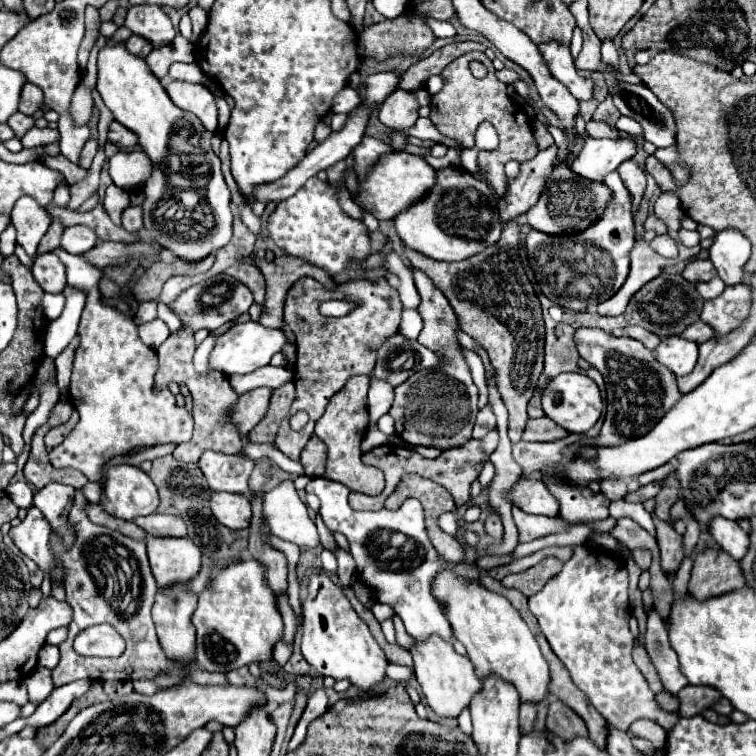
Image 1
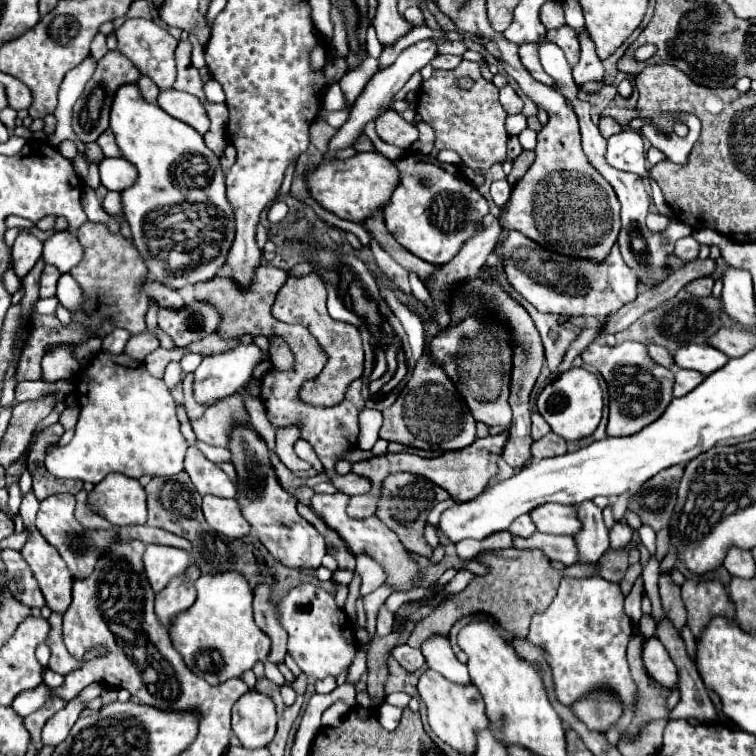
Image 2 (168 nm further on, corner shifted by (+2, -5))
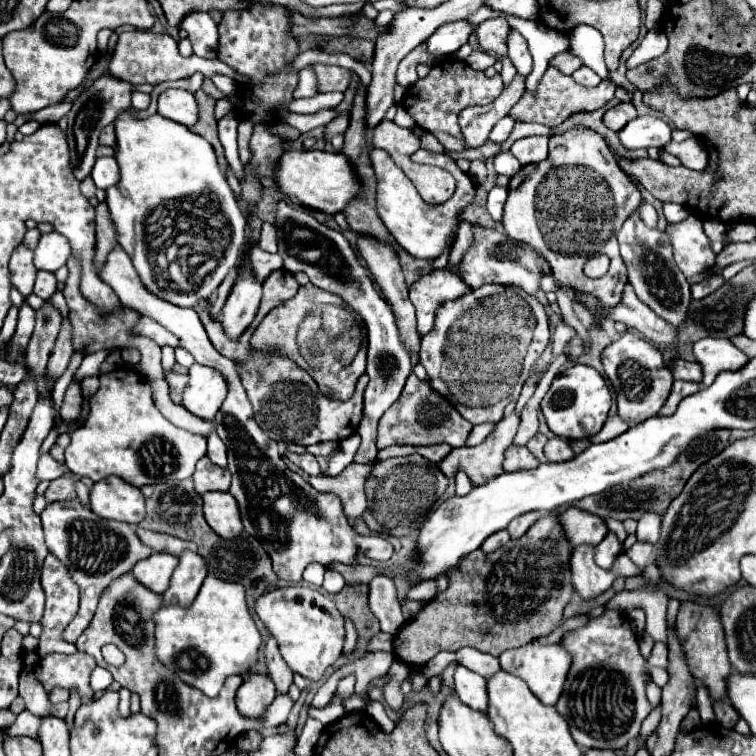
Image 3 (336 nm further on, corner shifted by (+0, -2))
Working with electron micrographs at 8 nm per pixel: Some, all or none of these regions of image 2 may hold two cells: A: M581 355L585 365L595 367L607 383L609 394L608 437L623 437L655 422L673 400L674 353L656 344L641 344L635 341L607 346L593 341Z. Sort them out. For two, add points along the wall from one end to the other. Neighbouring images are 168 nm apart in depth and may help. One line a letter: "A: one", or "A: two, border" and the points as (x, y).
A: two, border (647, 345), (646, 350), (655, 361), (673, 370)

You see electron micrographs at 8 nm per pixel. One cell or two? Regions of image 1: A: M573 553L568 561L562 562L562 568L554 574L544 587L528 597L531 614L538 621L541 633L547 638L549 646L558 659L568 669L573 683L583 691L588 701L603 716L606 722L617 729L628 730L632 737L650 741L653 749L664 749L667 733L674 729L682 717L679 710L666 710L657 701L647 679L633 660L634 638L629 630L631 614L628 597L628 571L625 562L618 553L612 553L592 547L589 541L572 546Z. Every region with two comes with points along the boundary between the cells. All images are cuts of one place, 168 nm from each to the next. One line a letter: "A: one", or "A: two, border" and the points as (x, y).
A: two, border (628, 729), (637, 718), (644, 716), (657, 722), (667, 732)

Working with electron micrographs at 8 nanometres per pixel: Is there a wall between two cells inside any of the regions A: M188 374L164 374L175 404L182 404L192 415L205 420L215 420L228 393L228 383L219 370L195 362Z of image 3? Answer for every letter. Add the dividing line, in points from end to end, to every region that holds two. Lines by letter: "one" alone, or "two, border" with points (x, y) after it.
A: two, border (188, 374), (186, 385), (182, 390), (182, 403)

